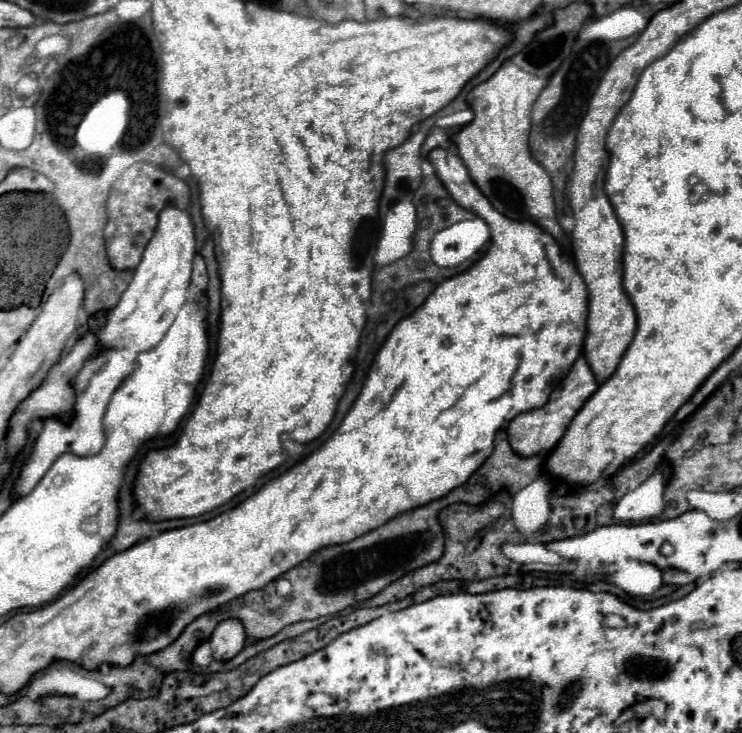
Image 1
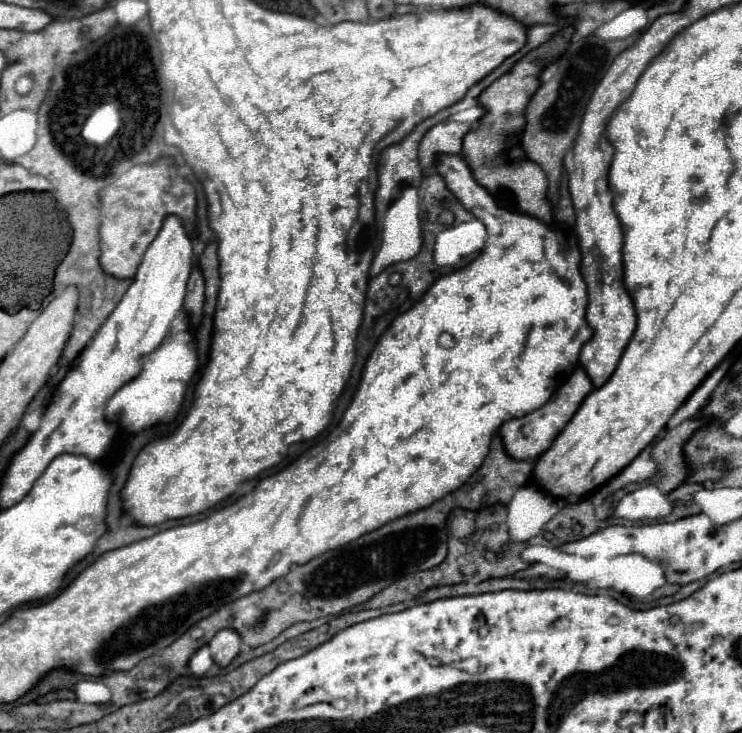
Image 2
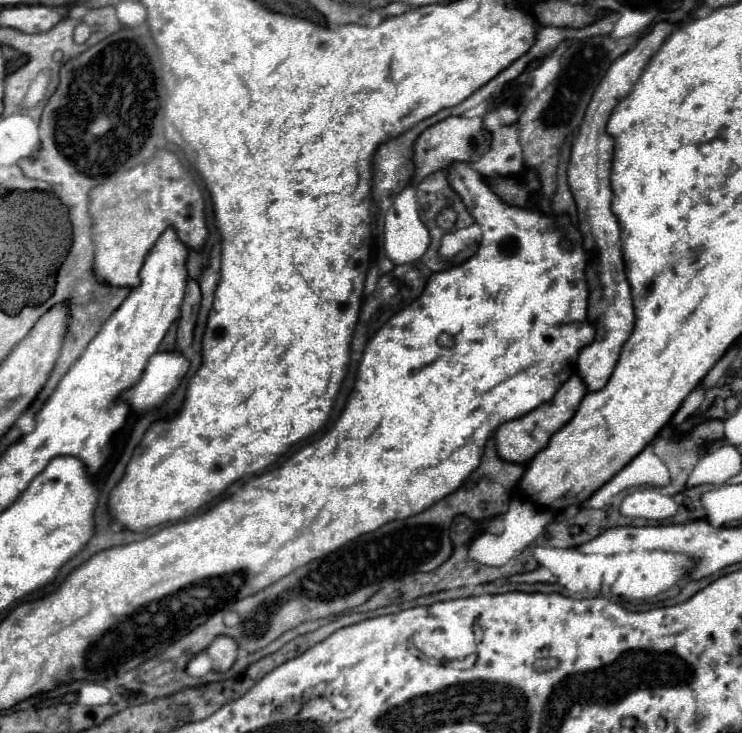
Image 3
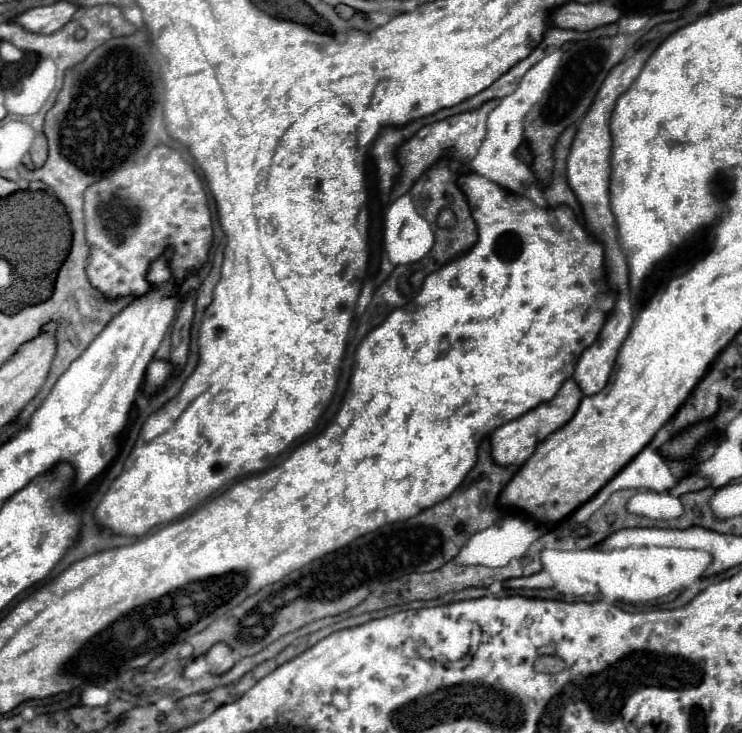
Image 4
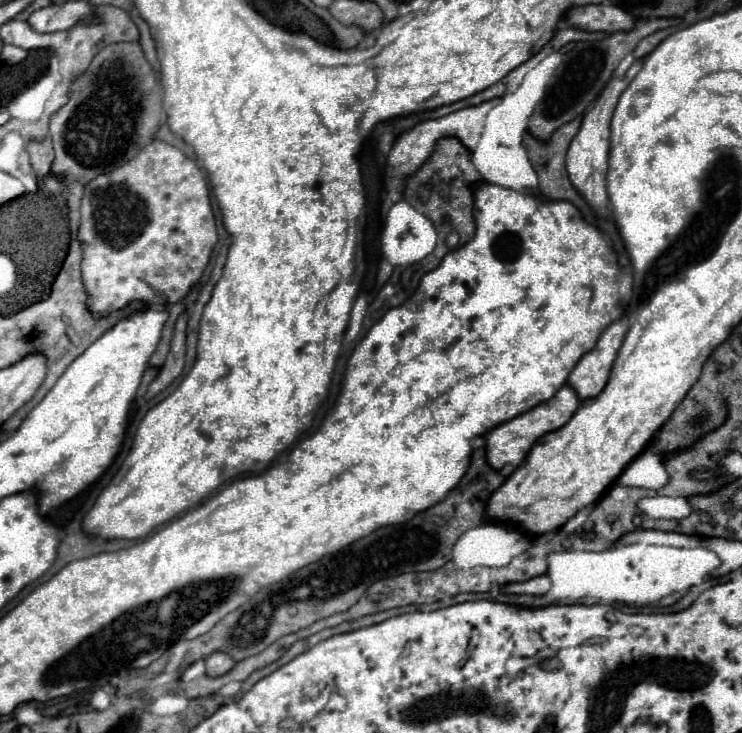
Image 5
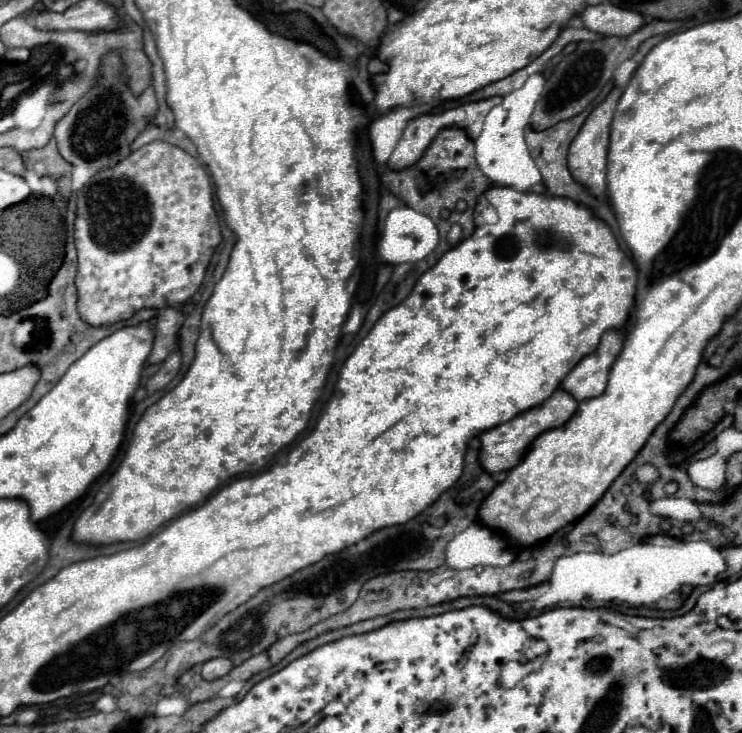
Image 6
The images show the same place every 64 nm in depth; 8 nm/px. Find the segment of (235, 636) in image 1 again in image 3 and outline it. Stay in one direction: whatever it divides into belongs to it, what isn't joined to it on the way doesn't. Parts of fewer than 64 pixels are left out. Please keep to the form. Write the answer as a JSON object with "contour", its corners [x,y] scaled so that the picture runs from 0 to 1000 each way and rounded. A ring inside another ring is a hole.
{"contour":[[[294,868],[280,884],[278,884],[283,900],[286,900],[286,909],[291,917],[305,917],[318,895],[321,895],[321,879],[318,873],[313,873],[310,868]]]}

